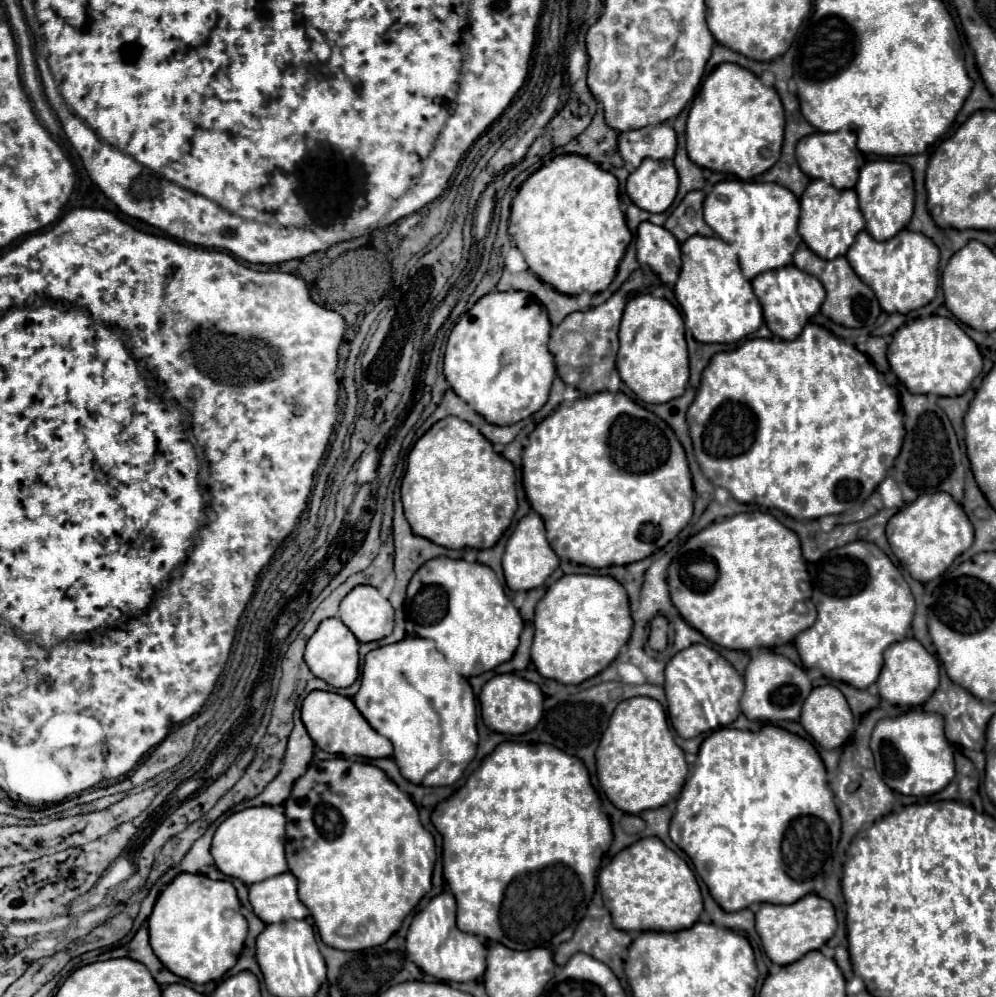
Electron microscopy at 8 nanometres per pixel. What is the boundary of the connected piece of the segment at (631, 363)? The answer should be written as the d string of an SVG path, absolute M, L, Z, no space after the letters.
M652 293L634 295L628 301L622 323L620 323L620 349L618 349L616 367L622 381L636 393L640 401L666 403L684 393L688 385L688 349L686 349L686 339L684 339L684 319L670 301L666 301L664 297L662 299L654 297Z

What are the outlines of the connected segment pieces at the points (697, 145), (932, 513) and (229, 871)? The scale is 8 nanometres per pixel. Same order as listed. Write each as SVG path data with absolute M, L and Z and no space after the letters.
M720 63L716 71L706 77L690 107L686 125L688 157L692 157L696 165L734 173L740 179L752 179L778 161L782 137L784 107L774 87L760 83L752 71L736 63Z
M948 493L920 495L916 501L904 505L886 525L888 543L900 565L920 583L928 583L944 573L952 561L964 553L974 541L974 527L964 513L962 505L956 503Z
M272 805L248 807L232 813L218 825L212 839L212 857L216 867L228 877L242 879L246 885L288 871L284 855L284 835L286 835L284 827L286 827L284 813Z

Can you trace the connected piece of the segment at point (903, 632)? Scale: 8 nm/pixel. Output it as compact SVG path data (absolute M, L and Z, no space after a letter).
M852 541L844 547L832 549L820 561L808 565L818 617L816 623L798 633L794 645L800 651L802 663L818 667L826 677L844 681L856 689L870 687L884 663L884 649L896 641L906 639L912 617L914 597L892 563L890 585L890 559L872 543Z

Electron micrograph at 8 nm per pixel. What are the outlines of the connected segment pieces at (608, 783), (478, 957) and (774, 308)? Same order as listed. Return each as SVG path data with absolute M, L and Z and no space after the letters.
M632 697L618 703L596 749L596 765L606 797L632 815L666 805L682 791L688 777L684 751L674 741L662 705L652 697Z
M444 891L430 899L430 903L416 913L408 937L406 951L416 965L440 981L476 981L486 971L486 947L476 935L462 933L456 927L456 899Z
M792 265L782 267L778 271L774 269L774 271L760 273L756 279L752 279L752 287L754 287L756 297L760 299L768 329L782 339L796 339L800 335L800 329L804 329L804 325L810 321L810 317L820 311L820 305L826 295L822 283L816 277Z

